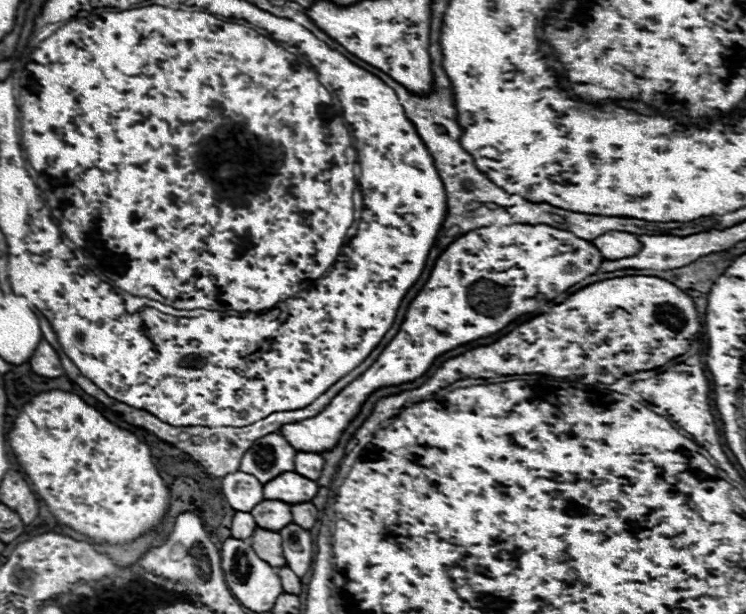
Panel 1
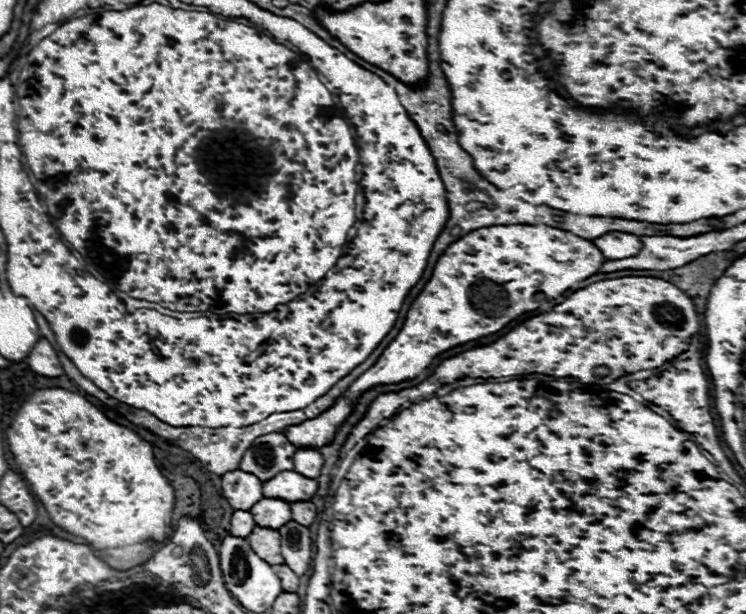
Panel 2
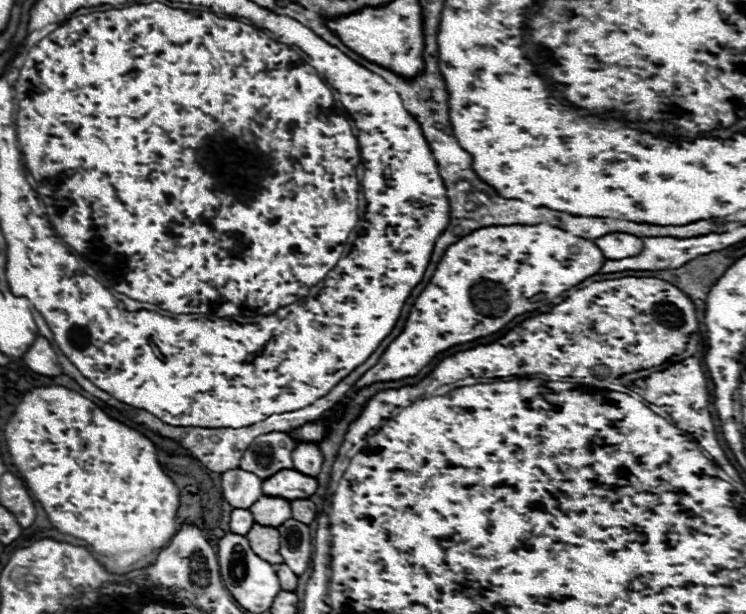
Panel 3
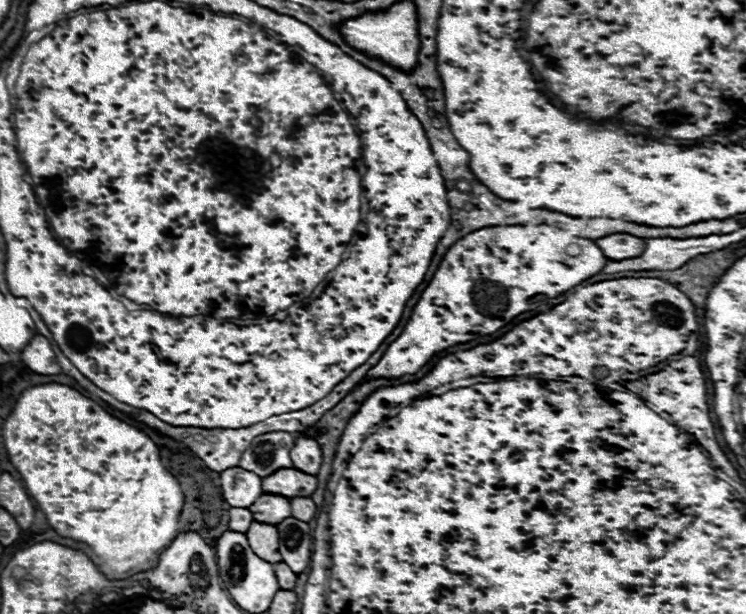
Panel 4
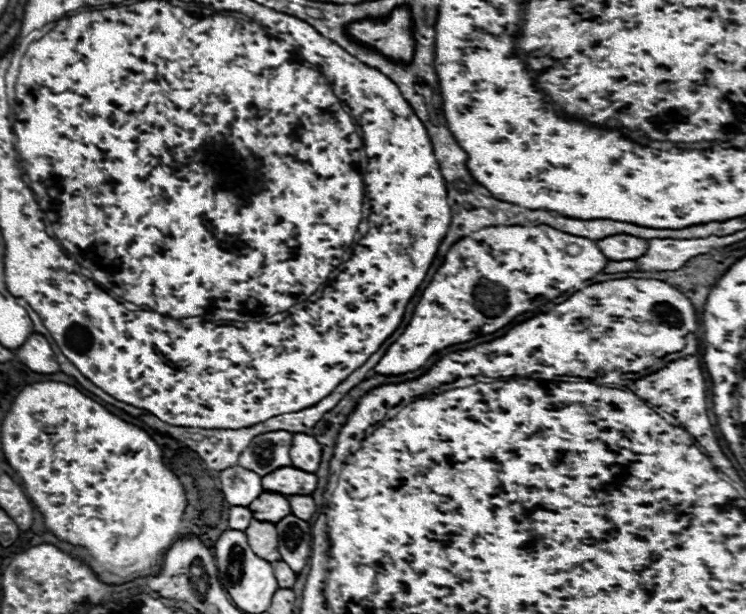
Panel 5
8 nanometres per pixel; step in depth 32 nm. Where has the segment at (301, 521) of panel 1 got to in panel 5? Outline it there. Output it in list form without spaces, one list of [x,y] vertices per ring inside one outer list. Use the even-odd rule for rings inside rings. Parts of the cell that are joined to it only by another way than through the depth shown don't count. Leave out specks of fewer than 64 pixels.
[[[290,496],[290,508],[292,508],[292,514],[302,520],[310,520],[316,512],[316,504],[312,496]]]

